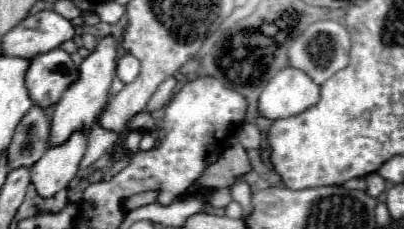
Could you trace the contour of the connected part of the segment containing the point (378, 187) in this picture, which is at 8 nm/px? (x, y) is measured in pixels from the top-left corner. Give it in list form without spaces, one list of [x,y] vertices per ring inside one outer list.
[[[379,173],[367,175],[365,183],[367,183],[367,193],[371,193],[371,197],[379,197],[385,191],[385,179]]]

